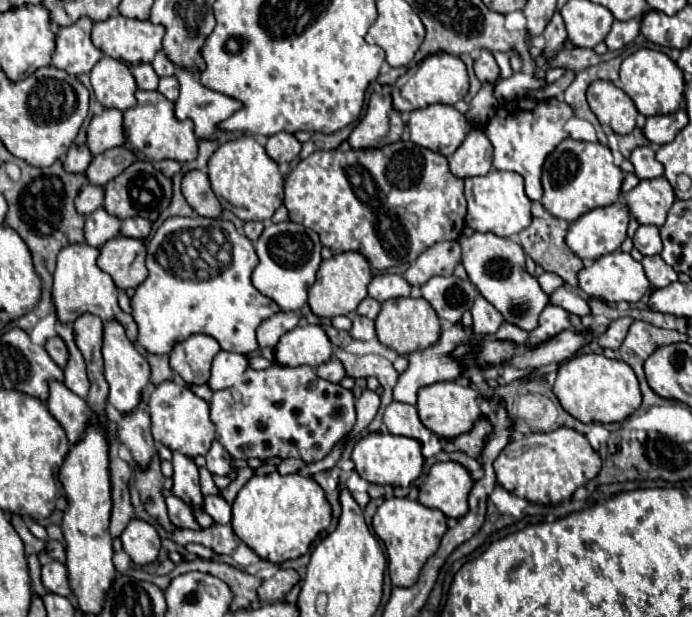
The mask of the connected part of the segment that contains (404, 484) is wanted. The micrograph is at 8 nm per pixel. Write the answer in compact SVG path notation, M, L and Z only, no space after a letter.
M374 432L360 438L352 450L352 460L356 464L356 472L360 474L360 478L372 484L390 484L400 488L408 488L420 476L424 464L418 440L382 432Z

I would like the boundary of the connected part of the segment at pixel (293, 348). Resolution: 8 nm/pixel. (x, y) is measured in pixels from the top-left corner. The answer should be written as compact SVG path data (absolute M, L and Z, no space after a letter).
M318 324L296 326L288 334L280 338L274 348L274 358L282 366L312 366L318 368L320 364L332 358L332 344Z

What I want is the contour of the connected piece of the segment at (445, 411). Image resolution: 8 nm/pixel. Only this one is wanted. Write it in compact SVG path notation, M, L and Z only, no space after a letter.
M436 382L420 388L418 394L418 414L428 430L442 438L456 438L472 430L474 422L480 418L480 394L472 386L460 386L458 382Z

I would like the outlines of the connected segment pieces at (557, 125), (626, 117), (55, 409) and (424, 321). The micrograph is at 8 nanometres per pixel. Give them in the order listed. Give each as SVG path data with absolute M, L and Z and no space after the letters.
M530 98L530 102L534 104L534 110L522 110L520 106L500 106L496 114L488 120L484 132L494 146L492 166L496 170L512 170L522 174L526 182L526 196L530 200L540 200L542 198L542 184L540 184L542 164L546 156L562 140L568 138L564 124L574 116L574 110L566 102L560 102L558 98L550 98L550 100Z
M592 82L588 88L588 104L602 126L610 126L616 134L630 134L636 126L638 110L628 94L612 82Z
M50 380L48 388L48 410L62 424L68 434L68 440L74 444L82 436L82 430L88 422L88 404L70 388L66 388L64 382Z
M392 298L382 304L382 310L376 318L376 336L380 344L398 352L400 356L408 356L416 350L424 350L432 346L440 338L440 322L436 312L424 298Z

